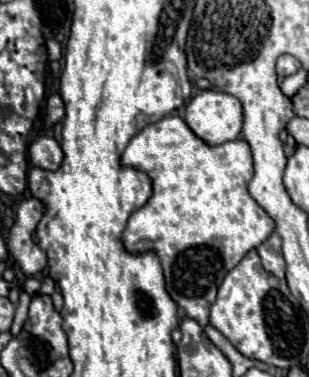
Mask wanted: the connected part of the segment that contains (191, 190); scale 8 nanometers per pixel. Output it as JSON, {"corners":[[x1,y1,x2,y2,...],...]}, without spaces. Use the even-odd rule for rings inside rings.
{"corners":[[173,115,163,117,161,121,147,125,141,133,137,133,125,153,123,165,145,171,153,181,153,195,147,205,135,211,129,217,127,229,123,231,123,243,129,251,147,251,155,249,167,283,167,293,171,299,185,311,187,317,197,319,203,327,209,325,209,309,215,301,217,287,223,277,251,251,257,249,275,229,275,221,255,203,255,199,247,191,247,183,253,177,253,159,251,149,245,139,227,141,223,145,207,145,199,139,189,125]]}

